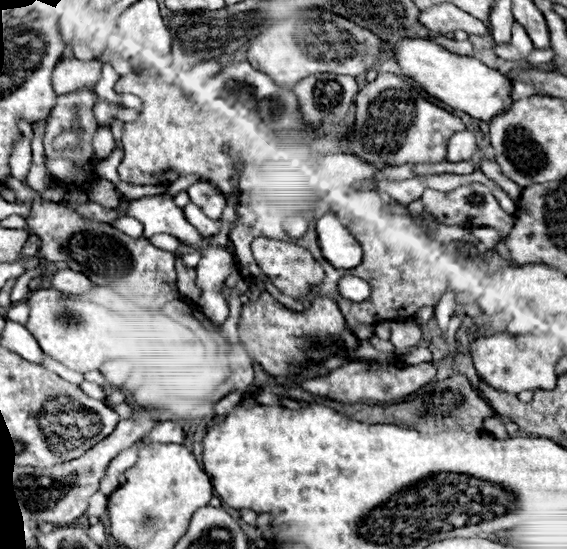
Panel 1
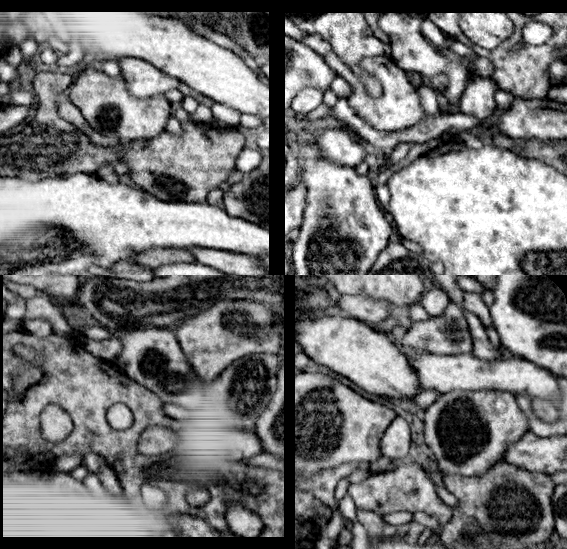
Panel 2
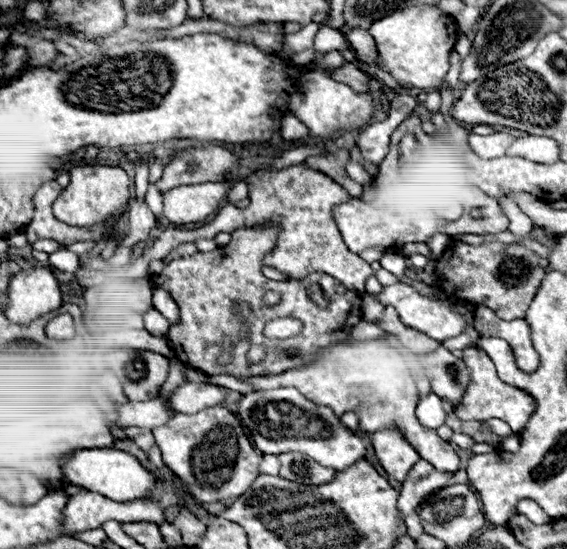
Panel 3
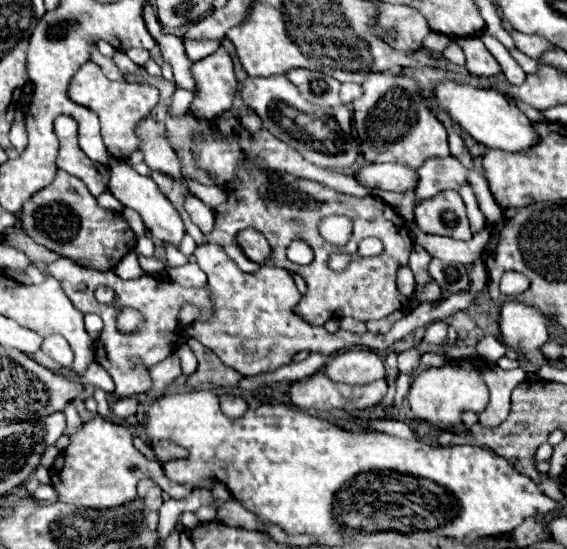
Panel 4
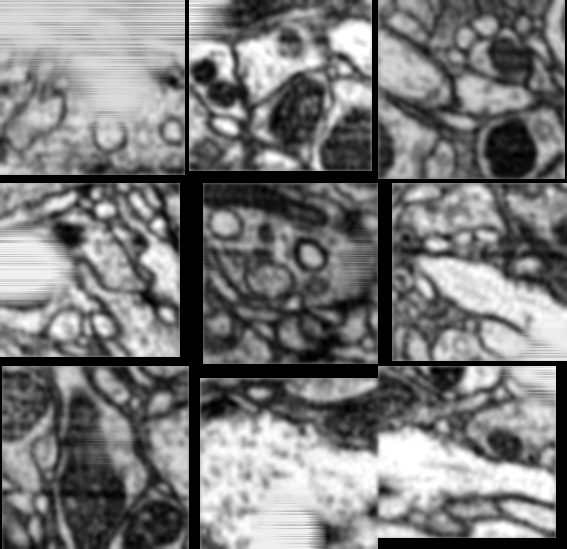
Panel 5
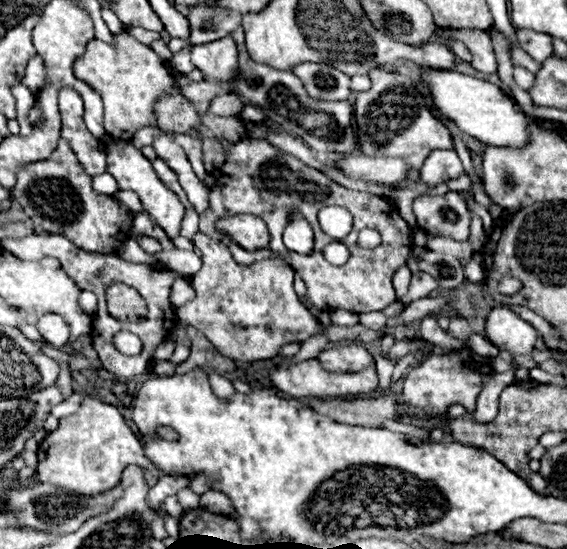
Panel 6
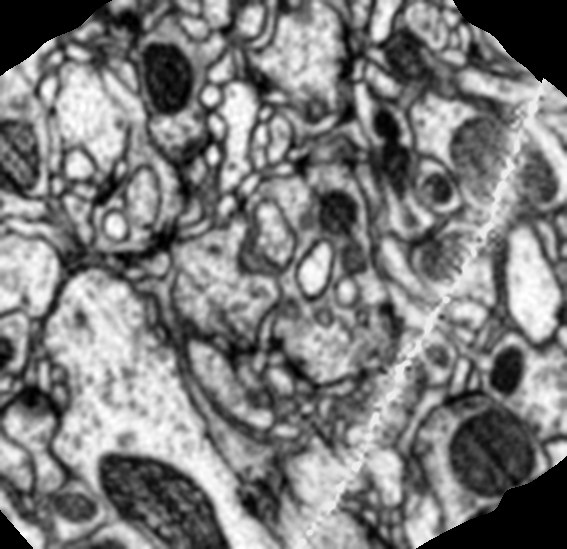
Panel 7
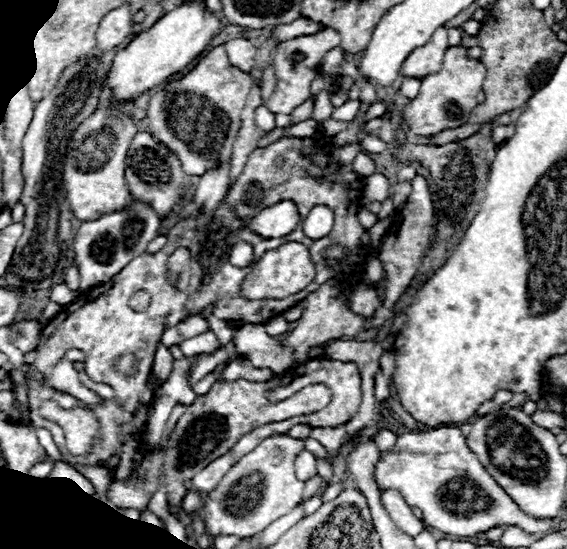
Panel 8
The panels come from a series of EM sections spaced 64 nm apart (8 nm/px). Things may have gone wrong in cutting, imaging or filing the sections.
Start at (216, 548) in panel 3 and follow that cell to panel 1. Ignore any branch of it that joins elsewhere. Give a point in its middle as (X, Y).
(375, 3)

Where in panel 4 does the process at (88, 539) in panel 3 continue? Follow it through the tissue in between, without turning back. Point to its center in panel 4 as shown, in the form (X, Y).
(530, 66)

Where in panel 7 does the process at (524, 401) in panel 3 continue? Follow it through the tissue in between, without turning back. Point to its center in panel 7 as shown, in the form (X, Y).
(308, 58)

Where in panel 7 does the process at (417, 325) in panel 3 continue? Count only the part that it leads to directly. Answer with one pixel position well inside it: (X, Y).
(238, 110)

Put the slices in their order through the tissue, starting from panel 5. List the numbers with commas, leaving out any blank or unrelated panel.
5, 2, 8, 1, 7, 6, 4, 3

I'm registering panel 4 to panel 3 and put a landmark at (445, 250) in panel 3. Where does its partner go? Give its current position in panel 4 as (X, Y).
(121, 258)

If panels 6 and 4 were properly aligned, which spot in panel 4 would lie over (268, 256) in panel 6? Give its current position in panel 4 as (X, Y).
(270, 268)

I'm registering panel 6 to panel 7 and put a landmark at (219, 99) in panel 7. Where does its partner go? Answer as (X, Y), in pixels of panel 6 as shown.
(107, 181)

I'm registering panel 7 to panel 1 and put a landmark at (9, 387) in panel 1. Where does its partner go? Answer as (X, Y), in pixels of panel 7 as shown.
(5, 89)

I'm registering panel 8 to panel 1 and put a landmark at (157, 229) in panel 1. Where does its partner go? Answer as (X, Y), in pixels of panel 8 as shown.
(191, 381)

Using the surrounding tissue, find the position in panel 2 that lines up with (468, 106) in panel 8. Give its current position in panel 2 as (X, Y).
(116, 131)

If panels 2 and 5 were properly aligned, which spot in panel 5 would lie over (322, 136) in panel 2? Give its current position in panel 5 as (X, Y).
(86, 376)

